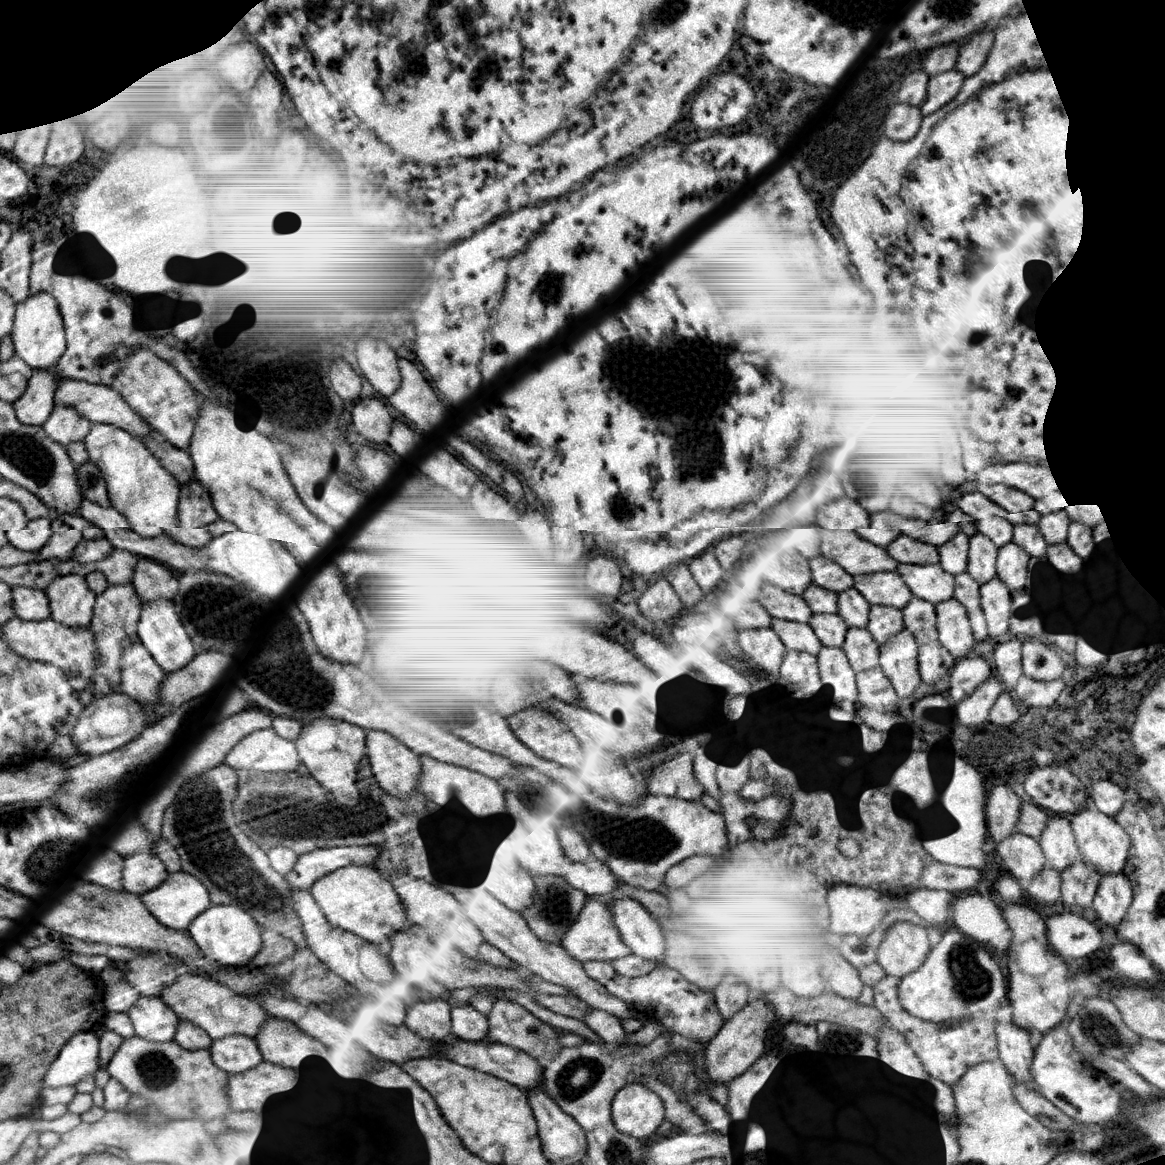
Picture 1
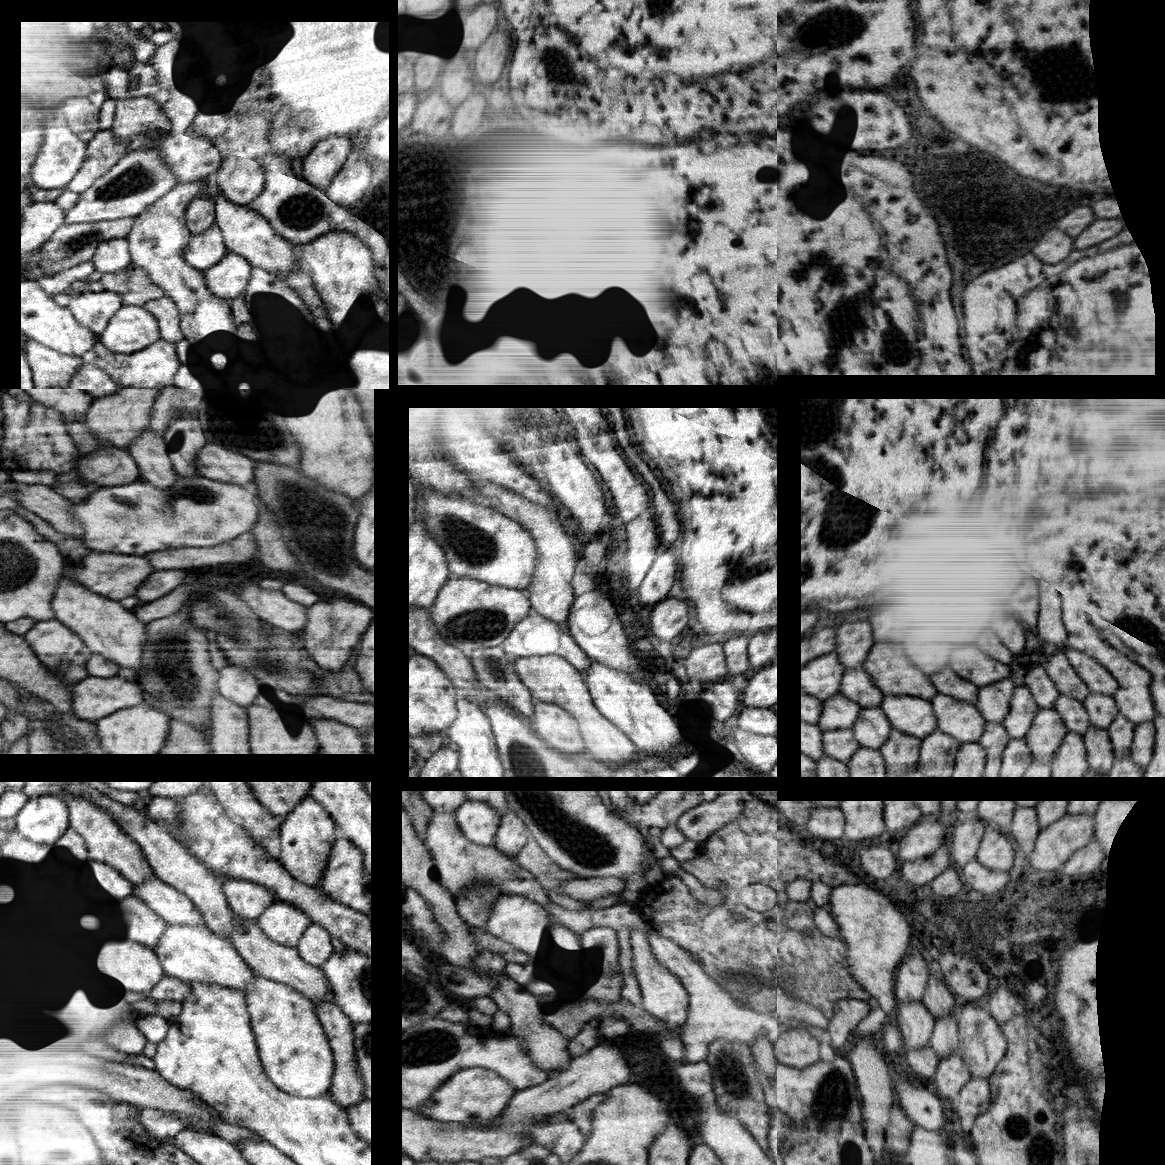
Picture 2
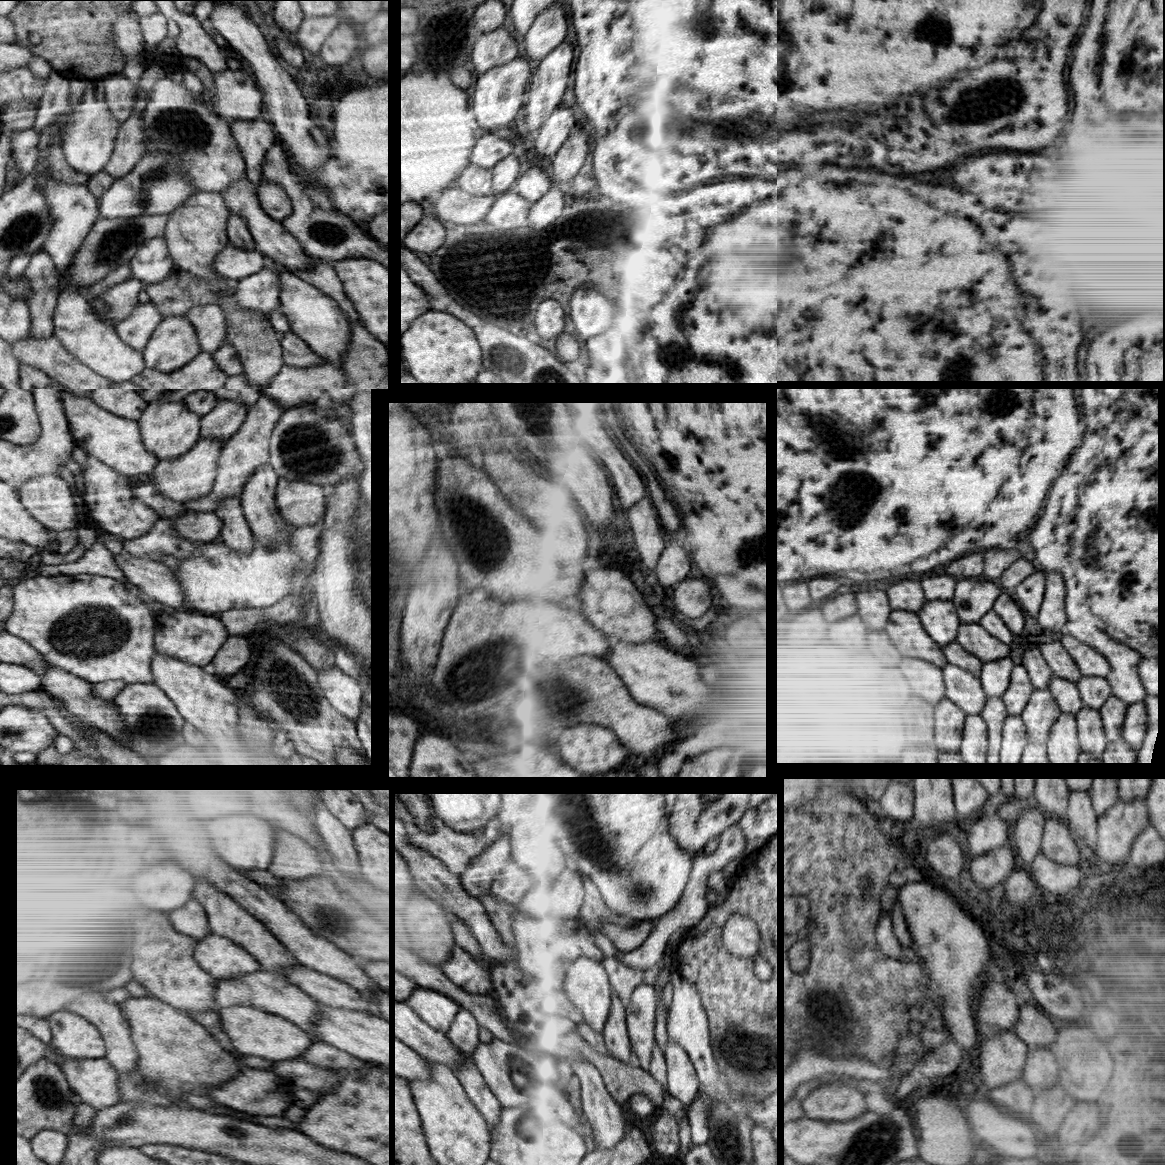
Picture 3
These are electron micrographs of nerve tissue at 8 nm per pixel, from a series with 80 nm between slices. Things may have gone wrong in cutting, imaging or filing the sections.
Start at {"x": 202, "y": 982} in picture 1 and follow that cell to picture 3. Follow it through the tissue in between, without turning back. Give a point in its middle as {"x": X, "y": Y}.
{"x": 230, "y": 921}

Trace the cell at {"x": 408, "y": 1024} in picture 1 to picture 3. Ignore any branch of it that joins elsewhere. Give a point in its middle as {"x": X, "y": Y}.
{"x": 437, "y": 1010}

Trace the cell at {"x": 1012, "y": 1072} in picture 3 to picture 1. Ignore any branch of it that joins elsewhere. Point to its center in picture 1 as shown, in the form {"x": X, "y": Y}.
{"x": 1023, "y": 854}

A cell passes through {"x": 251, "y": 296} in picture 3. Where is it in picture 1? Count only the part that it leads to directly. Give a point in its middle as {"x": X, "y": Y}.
{"x": 65, "y": 425}

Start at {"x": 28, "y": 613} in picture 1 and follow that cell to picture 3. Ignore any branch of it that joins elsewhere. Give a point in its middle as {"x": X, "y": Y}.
{"x": 111, "y": 389}

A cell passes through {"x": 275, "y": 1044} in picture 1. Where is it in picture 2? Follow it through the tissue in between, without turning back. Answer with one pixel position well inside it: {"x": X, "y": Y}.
{"x": 167, "y": 901}

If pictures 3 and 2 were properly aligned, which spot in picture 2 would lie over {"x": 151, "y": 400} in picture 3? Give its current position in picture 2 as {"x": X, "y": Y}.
{"x": 122, "y": 388}

